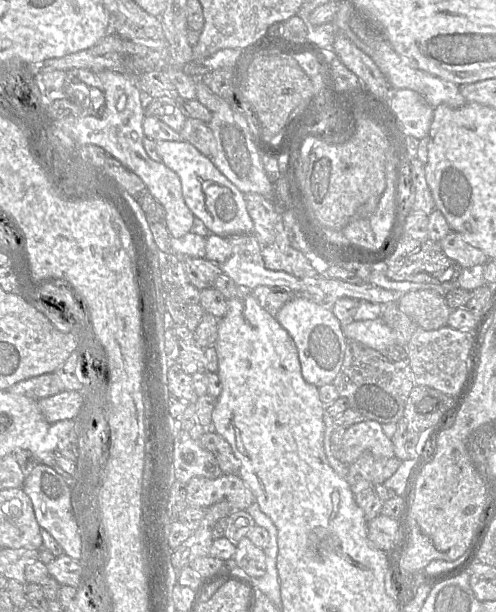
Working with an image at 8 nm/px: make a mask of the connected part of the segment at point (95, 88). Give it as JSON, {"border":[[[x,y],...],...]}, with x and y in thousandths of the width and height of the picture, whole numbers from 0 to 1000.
{"border":[[[143,113],[133,118],[131,160],[175,183],[202,185],[210,178],[210,142],[198,123],[179,113]]]}

